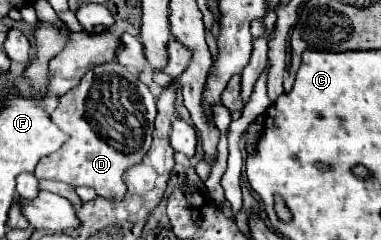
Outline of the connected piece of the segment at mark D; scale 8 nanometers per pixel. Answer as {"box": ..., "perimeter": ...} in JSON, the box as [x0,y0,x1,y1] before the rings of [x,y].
{"box":[34,64,156,200],"perimeter":[[[102,64],[96,66],[94,70],[88,70],[82,78],[82,82],[66,92],[60,98],[58,108],[52,112],[50,120],[68,136],[68,140],[62,144],[60,150],[54,154],[44,156],[34,174],[36,178],[48,178],[48,180],[58,180],[66,182],[70,186],[90,186],[96,190],[96,196],[106,198],[106,200],[122,200],[126,196],[126,184],[124,184],[124,172],[140,164],[146,152],[150,150],[152,142],[152,132],[154,132],[154,118],[156,118],[156,98],[148,90],[144,82],[140,82],[138,74],[130,72],[128,68],[120,64]]]}

